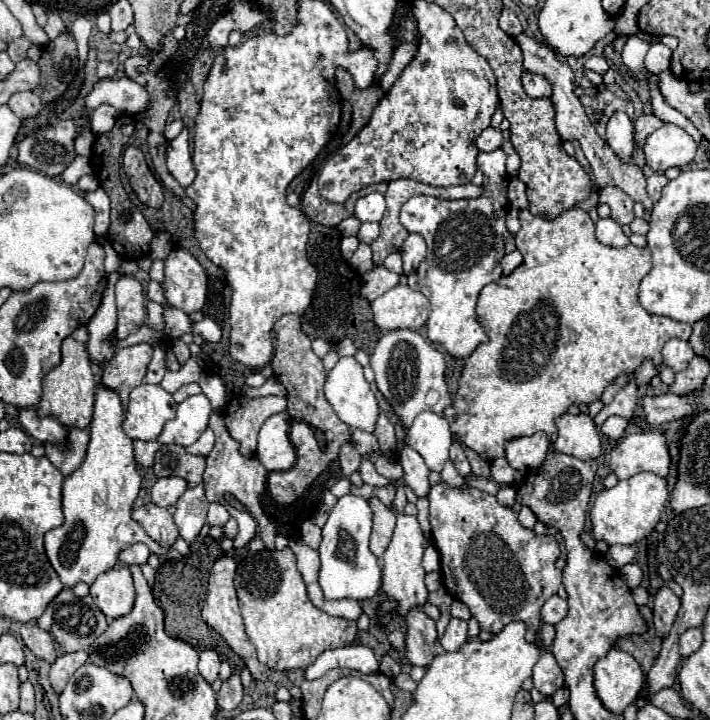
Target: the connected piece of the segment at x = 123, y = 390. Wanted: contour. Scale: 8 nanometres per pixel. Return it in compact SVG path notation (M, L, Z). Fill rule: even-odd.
M149 344L119 348L103 368L101 384L105 388L115 390L125 406L129 392L143 382L151 356L153 356L153 348Z

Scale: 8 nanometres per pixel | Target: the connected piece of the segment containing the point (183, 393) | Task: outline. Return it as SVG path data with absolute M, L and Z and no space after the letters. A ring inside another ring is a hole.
M185 384L185 386L181 386L181 388L173 394L173 398L175 398L175 402L179 404L179 402L183 402L187 396L193 396L193 394L199 394L199 392L201 392L199 384Z

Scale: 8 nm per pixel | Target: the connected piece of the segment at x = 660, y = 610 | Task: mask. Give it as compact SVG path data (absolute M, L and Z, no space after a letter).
M667 586L659 588L653 596L653 616L655 616L655 628L661 638L665 638L673 626L673 620L679 612L681 600L675 596L675 592Z

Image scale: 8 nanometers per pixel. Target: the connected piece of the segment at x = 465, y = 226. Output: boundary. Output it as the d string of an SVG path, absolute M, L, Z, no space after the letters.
M497 148L493 152L481 152L477 156L477 168L485 172L485 182L483 182L483 194L475 200L441 200L441 198L433 198L433 196L413 196L401 206L401 224L409 232L421 234L427 242L427 258L417 270L419 286L421 286L419 290L429 298L429 302L433 306L433 312L427 320L427 336L431 342L443 346L445 352L449 352L455 358L467 358L481 342L487 342L487 334L481 328L479 320L475 318L477 296L485 284L493 282L497 254L507 254L507 248L509 248L509 252L515 250L513 236L511 236L511 242L505 242L507 184L509 184L505 160L507 160L507 154L501 148Z

